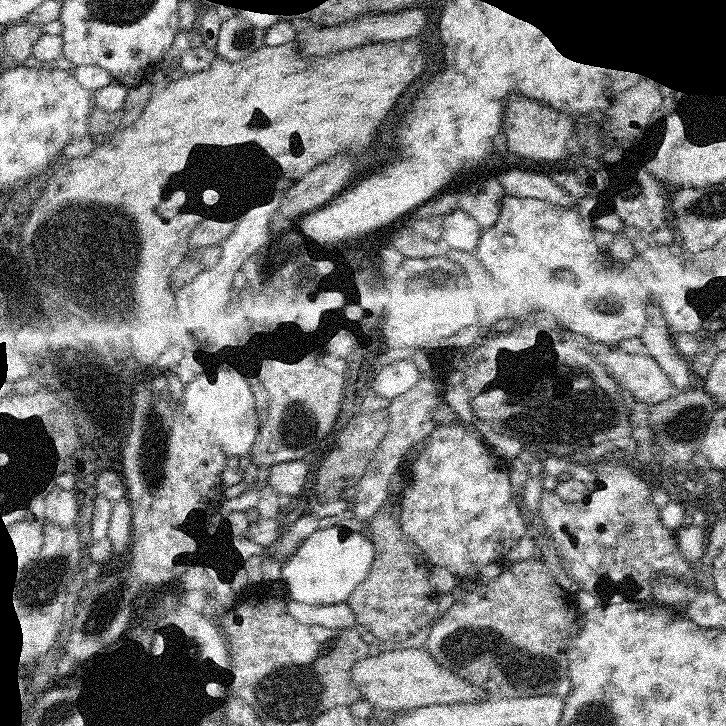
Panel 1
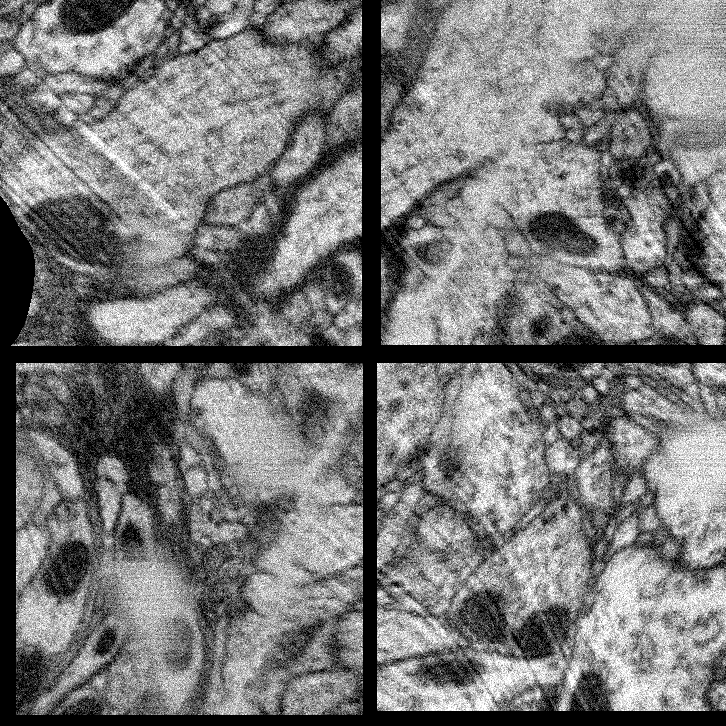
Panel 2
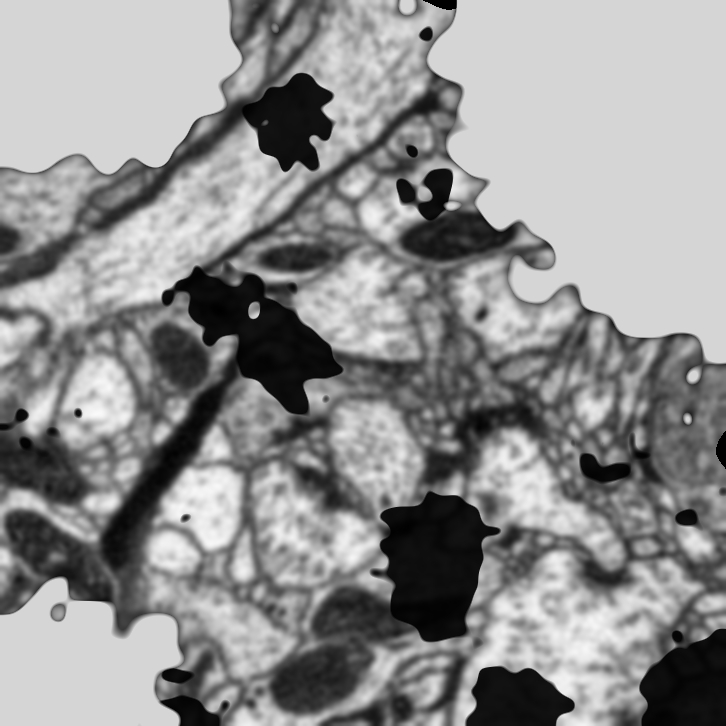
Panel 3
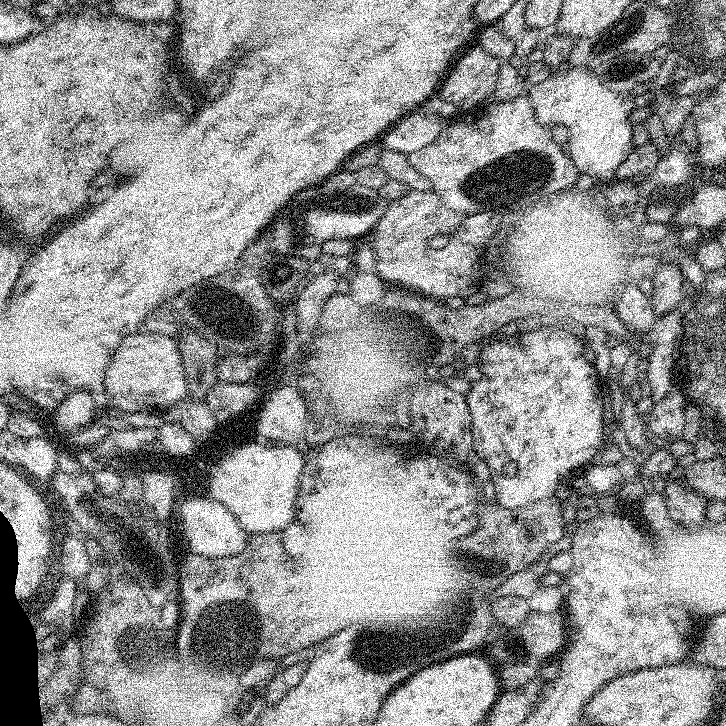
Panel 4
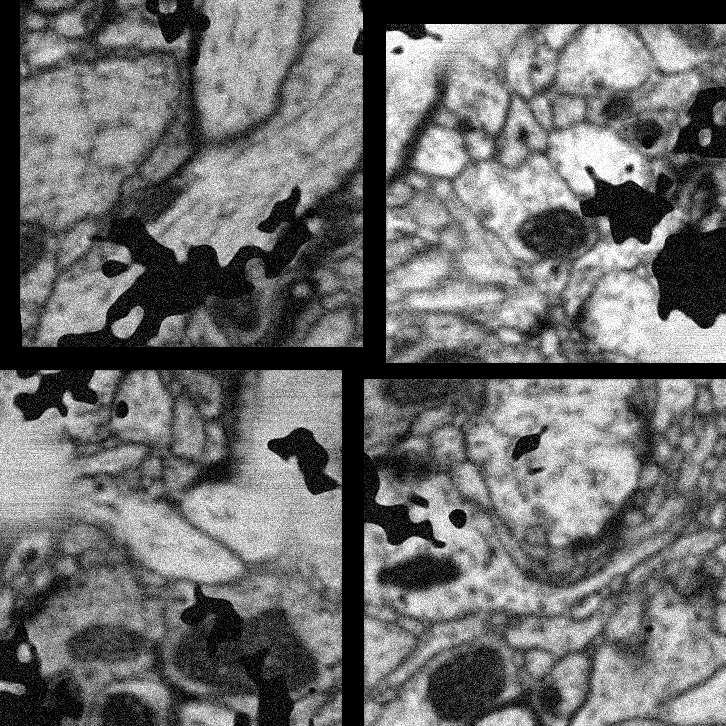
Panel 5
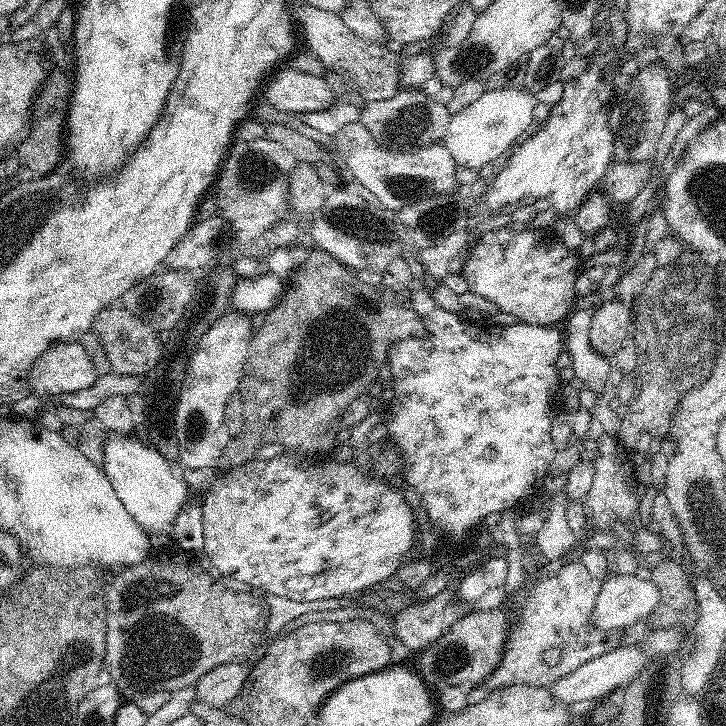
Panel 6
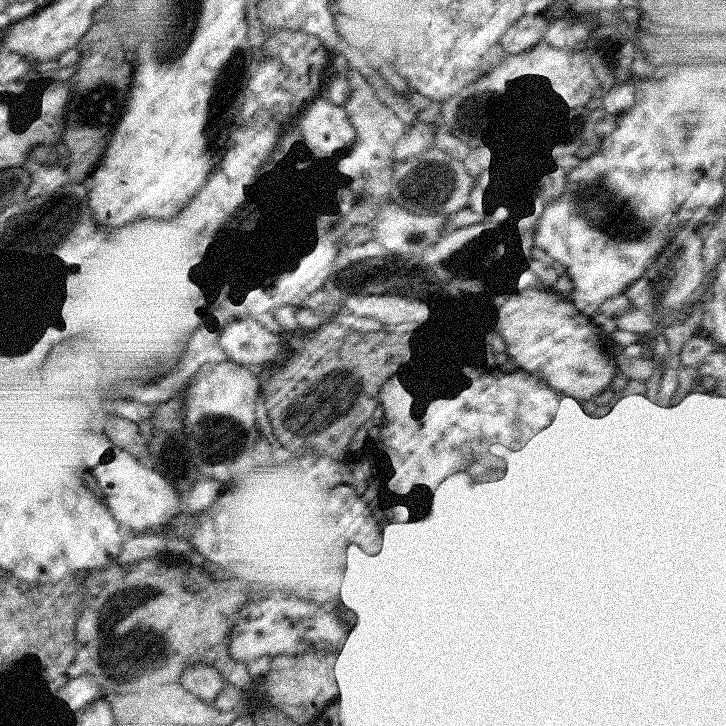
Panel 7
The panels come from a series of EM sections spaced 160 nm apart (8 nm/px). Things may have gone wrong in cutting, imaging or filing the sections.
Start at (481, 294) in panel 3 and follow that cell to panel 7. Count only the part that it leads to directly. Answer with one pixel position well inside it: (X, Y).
(552, 341)

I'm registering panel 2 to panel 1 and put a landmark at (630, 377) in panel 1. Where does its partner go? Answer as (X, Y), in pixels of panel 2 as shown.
(614, 307)

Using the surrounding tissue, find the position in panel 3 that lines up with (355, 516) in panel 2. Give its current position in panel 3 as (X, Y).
(241, 472)

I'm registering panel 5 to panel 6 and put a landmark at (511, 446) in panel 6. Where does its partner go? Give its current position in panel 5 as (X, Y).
(584, 488)

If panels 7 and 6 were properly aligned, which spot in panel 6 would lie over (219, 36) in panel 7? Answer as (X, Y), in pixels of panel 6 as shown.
(155, 8)

